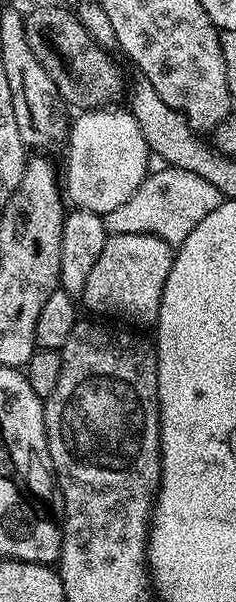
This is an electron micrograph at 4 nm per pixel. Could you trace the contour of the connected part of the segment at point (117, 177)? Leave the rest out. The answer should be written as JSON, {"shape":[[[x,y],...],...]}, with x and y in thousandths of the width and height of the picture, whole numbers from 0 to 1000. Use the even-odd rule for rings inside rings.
{"shape":[[[436,179],[369,183],[288,209],[280,249],[280,289],[271,282],[271,322],[314,334],[335,349],[445,357],[475,346],[508,346],[576,312],[619,297],[644,257],[619,244],[593,206],[551,191],[547,181]]]}

